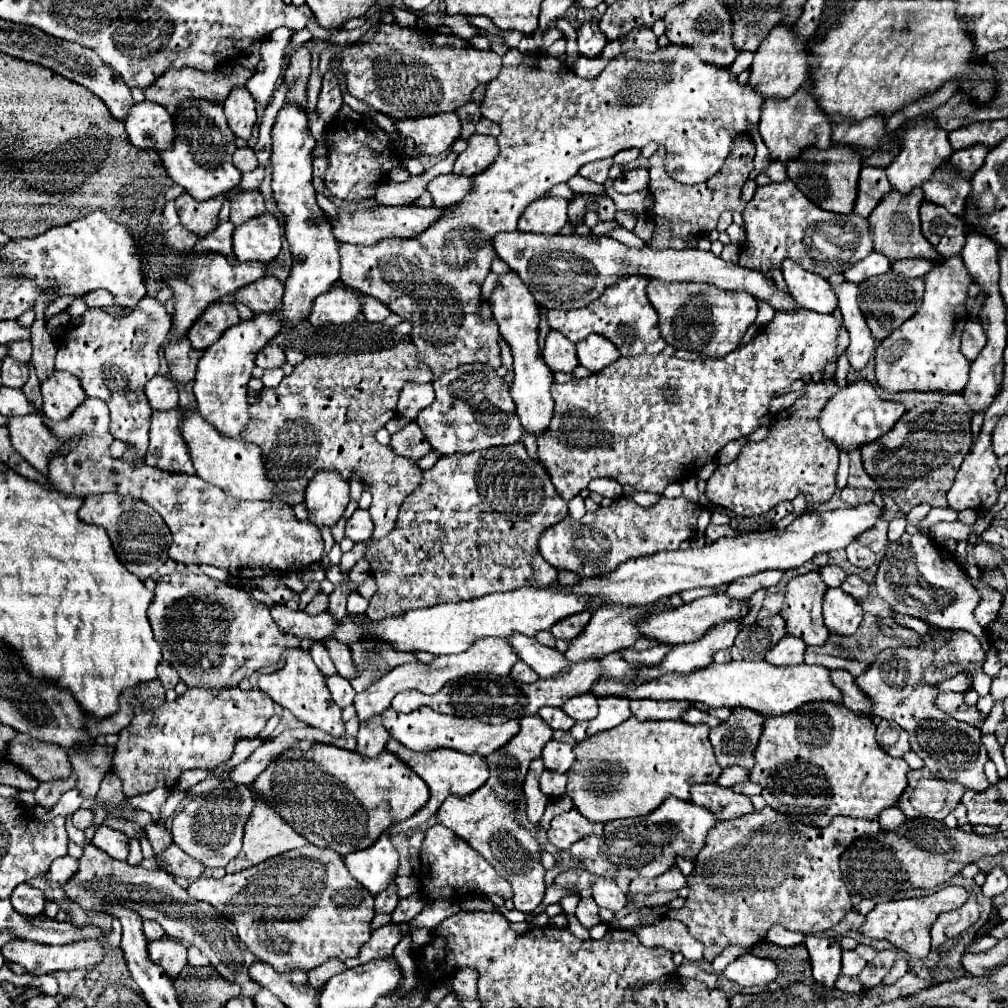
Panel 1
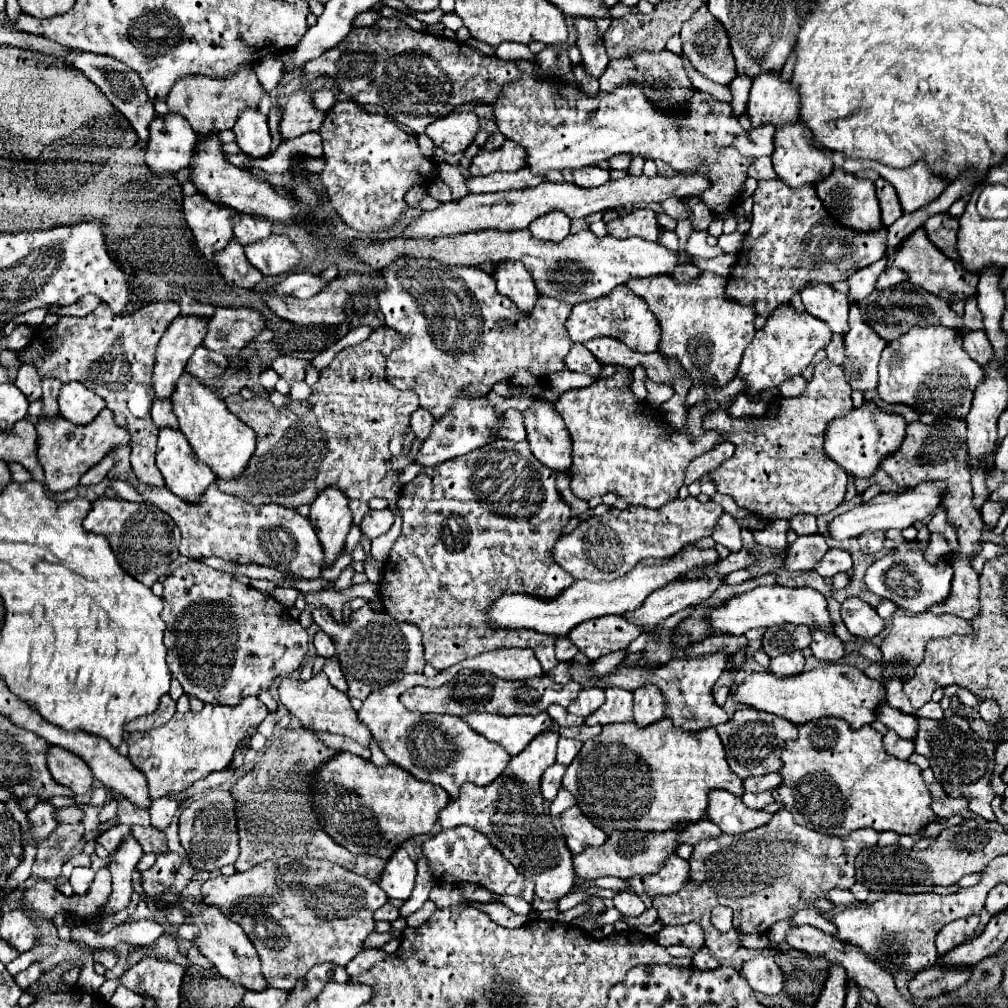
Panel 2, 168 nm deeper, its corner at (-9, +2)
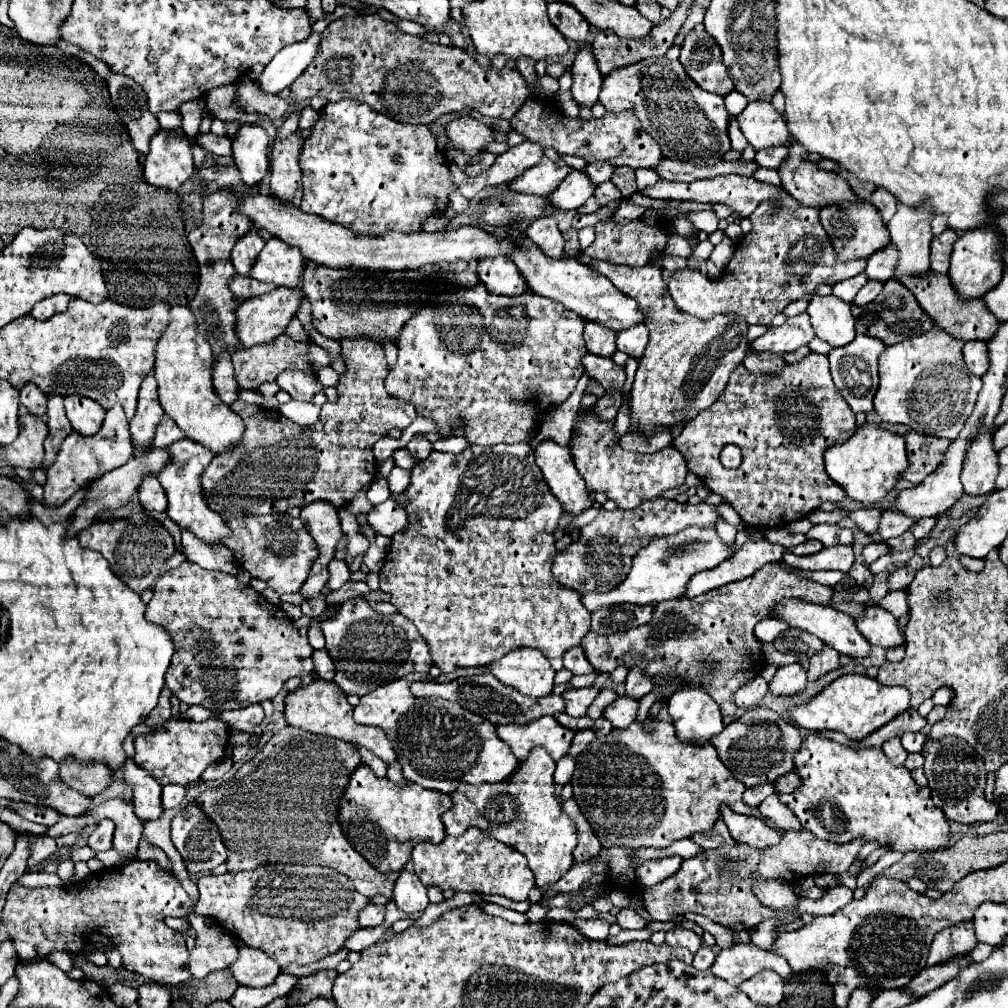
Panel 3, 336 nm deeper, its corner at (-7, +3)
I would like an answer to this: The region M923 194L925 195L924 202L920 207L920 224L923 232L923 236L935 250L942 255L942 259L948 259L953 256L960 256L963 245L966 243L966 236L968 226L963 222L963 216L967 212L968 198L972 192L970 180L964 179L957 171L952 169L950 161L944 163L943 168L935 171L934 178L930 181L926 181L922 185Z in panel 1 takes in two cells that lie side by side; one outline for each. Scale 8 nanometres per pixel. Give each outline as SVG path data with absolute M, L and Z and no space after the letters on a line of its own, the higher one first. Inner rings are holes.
M950 161L935 171L934 178L926 181L922 190L924 200L946 207L950 213L963 217L967 212L968 198L972 192L971 183L952 169Z
M924 200L920 207L920 224L923 236L942 259L960 256L966 243L968 226L946 207Z

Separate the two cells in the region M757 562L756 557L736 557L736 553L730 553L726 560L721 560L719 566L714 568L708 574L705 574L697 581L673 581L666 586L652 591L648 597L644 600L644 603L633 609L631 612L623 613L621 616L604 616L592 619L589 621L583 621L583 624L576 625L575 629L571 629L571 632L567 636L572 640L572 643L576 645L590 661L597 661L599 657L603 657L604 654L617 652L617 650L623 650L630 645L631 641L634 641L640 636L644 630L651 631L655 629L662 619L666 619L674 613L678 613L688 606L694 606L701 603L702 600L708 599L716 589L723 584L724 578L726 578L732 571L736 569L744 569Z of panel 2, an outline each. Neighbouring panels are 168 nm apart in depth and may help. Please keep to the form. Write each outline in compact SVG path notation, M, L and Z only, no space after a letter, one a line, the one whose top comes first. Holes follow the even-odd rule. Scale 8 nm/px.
M730 553L727 556L726 560L721 560L719 566L714 568L708 574L705 574L697 581L673 581L666 586L652 591L648 597L644 600L644 603L633 609L631 612L623 613L621 616L628 621L628 624L636 625L637 628L640 628L642 631L651 631L655 629L662 619L666 619L674 613L678 613L683 609L686 609L688 606L694 606L695 604L701 603L702 600L708 599L716 589L723 584L724 578L726 578L732 571L736 569L744 569L744 567L749 567L750 565L757 562L756 557L736 557L736 553Z
M604 616L583 621L567 636L590 661L597 661L604 654L623 650L640 636L642 630L628 624L622 616Z

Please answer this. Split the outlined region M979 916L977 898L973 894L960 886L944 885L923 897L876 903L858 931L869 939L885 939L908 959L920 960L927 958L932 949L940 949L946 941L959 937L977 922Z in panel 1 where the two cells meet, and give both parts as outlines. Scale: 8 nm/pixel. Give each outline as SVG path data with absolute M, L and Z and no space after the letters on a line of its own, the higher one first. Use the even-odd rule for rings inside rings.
M944 885L923 897L878 902L865 917L865 923L858 931L869 939L889 941L895 945L897 952L903 953L908 959L925 959L932 950L930 932L933 923L942 913L955 911L963 906L968 900L968 894L963 887Z
M968 894L968 900L958 910L942 913L935 920L930 932L930 946L932 949L940 949L946 941L959 937L967 931L979 919L980 911L977 898Z

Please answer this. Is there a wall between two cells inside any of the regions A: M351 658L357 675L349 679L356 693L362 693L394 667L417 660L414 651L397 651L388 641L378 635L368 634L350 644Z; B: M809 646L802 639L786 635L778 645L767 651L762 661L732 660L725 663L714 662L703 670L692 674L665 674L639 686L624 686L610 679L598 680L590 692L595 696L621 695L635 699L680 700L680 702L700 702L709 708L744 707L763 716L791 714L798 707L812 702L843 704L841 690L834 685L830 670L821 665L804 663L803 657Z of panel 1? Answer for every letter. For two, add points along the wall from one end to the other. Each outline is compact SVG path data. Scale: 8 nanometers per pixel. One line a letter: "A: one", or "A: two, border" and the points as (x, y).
A: one
B: two, border (764, 660), (774, 666), (790, 666), (800, 662), (803, 663)

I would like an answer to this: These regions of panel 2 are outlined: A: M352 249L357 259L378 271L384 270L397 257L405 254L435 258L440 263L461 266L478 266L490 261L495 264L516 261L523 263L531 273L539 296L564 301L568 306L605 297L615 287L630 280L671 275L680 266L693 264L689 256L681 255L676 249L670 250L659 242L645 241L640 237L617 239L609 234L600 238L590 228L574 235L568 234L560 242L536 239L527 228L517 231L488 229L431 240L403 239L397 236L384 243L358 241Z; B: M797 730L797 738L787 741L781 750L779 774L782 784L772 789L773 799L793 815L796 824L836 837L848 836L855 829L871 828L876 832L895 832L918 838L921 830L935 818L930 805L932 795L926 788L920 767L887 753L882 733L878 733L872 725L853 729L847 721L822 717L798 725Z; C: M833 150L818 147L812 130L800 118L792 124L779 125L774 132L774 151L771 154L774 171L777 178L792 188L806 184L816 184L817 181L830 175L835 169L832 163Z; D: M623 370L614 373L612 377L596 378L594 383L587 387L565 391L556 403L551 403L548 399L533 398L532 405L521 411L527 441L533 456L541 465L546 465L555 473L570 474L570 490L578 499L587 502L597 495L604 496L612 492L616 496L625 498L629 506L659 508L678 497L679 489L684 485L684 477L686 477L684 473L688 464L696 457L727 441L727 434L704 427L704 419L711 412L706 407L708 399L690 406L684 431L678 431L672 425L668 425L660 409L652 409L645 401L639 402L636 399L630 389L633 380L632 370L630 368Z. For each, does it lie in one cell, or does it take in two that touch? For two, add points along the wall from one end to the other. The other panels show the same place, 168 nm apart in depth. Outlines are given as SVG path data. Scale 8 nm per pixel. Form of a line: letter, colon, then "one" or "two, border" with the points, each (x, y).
A: one
B: one
C: one
D: two, border (554, 403), (555, 410), (563, 419), (563, 423), (569, 432), (571, 463), (568, 472)

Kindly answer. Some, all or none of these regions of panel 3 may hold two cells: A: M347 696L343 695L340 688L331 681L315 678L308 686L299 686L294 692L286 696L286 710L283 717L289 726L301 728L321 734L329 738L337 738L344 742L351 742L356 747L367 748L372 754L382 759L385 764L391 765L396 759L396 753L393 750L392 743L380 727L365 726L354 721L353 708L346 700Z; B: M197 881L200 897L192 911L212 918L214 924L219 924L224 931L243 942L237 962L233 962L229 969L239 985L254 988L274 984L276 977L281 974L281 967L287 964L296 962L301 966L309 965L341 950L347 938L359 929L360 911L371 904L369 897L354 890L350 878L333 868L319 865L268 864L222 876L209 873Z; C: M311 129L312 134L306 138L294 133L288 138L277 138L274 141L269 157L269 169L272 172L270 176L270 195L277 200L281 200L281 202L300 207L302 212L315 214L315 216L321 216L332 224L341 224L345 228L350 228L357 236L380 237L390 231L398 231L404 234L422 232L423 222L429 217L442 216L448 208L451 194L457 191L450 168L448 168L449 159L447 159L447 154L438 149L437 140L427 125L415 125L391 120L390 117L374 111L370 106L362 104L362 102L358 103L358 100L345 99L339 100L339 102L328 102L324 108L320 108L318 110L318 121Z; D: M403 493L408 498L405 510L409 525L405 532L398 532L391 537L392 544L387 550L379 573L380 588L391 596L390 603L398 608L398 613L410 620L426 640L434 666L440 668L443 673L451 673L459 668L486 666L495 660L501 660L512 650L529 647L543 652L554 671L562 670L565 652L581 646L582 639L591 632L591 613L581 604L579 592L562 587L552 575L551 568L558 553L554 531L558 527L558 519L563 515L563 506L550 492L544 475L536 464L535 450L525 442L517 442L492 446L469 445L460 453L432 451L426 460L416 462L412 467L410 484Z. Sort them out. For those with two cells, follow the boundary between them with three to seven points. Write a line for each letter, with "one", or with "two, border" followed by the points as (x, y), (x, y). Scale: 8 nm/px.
A: one
B: two, border (243, 945), (261, 949), (280, 967)
C: two, border (304, 138), (298, 155), (302, 187), (302, 197), (299, 206)
D: one

